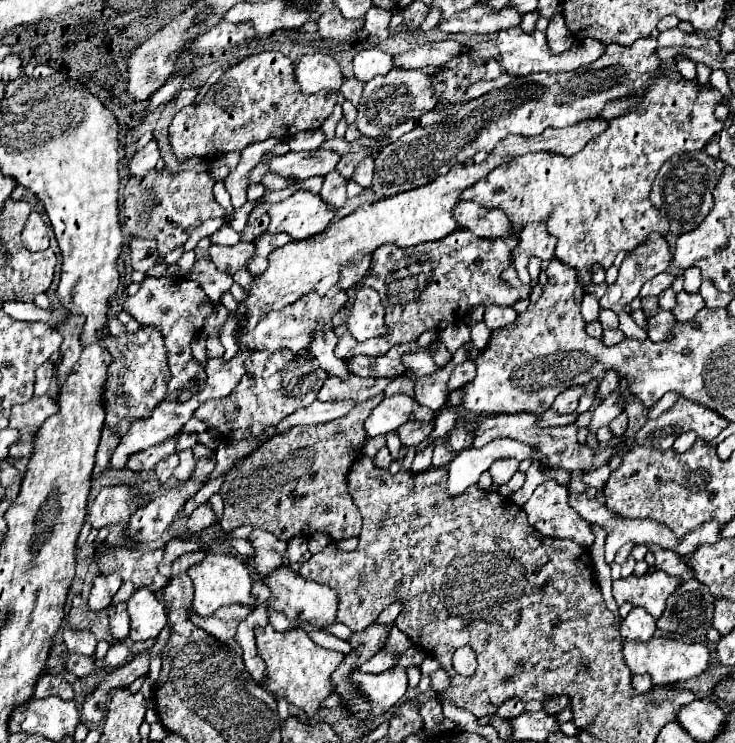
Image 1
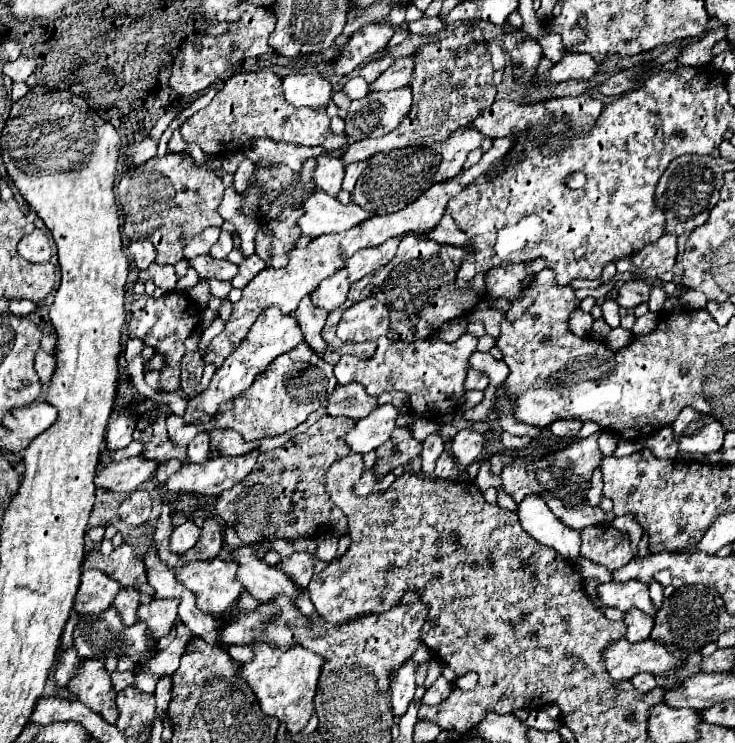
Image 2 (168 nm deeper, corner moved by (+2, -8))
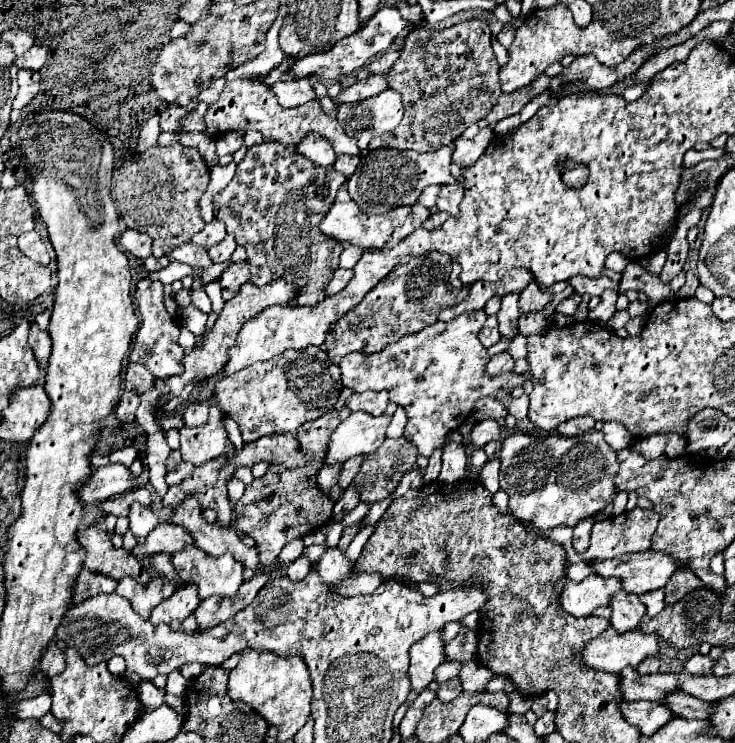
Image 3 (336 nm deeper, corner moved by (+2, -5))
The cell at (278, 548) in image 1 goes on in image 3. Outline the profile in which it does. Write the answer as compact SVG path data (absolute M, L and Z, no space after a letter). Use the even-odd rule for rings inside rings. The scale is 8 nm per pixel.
M330 548L314 566L328 586L336 586L340 596L372 594L384 582L380 574L356 572L354 562L348 560L340 548Z

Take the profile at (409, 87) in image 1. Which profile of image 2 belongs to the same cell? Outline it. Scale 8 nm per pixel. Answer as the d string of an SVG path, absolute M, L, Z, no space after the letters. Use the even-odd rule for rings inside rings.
M410 87L396 91L372 91L364 99L352 101L346 115L346 135L352 141L364 137L382 137L396 129L410 113Z

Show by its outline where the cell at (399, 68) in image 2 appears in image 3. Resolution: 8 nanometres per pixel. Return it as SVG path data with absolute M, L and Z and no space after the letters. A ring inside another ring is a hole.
M372 74L372 76L366 78L366 80L358 80L356 84L348 86L348 88L342 88L340 94L334 98L334 102L336 102L336 104L358 102L358 100L376 96L376 94L380 94L380 92L386 90L386 88L388 88L386 76L384 76L384 74Z

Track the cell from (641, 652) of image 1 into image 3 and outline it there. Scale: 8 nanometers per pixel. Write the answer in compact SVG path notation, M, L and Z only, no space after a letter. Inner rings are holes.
M610 626L584 646L582 660L592 670L620 674L622 668L636 668L644 658L654 654L658 654L656 634L644 634L640 630L618 634Z

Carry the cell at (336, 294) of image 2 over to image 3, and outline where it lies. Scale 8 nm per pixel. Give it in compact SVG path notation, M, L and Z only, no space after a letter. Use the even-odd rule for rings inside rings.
M338 268L338 270L334 272L334 276L332 276L332 282L330 282L328 288L326 288L326 296L334 296L334 294L338 294L340 290L344 290L344 286L350 282L350 278L352 278L352 270Z

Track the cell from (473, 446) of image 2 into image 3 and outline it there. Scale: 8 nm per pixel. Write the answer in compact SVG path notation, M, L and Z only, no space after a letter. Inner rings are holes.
M482 420L472 430L472 446L474 448L482 448L488 442L498 440L498 438L500 438L500 426L496 420Z

